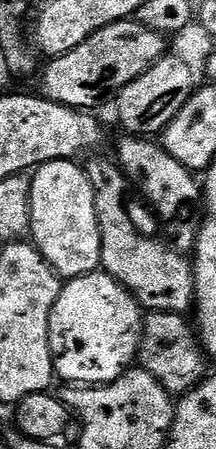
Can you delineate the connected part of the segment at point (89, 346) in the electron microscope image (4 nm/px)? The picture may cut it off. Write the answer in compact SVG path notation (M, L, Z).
M105 272L69 278L48 317L48 339L55 377L64 384L105 386L137 361L145 311L137 298Z

